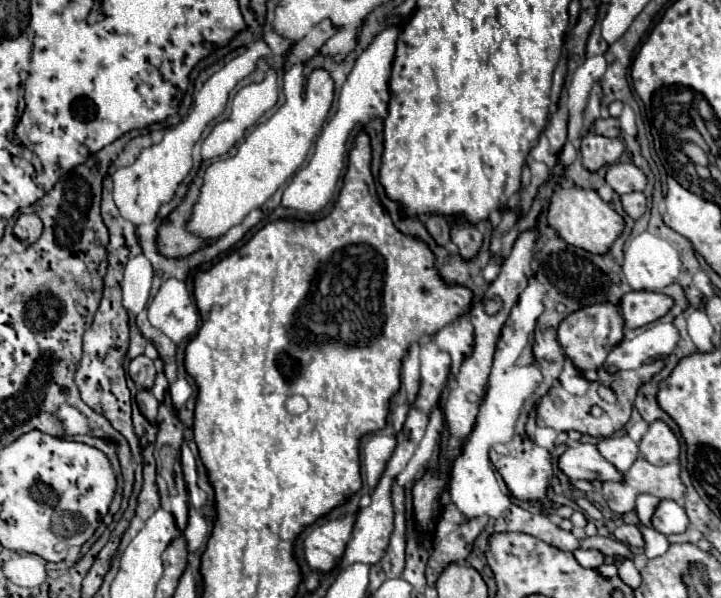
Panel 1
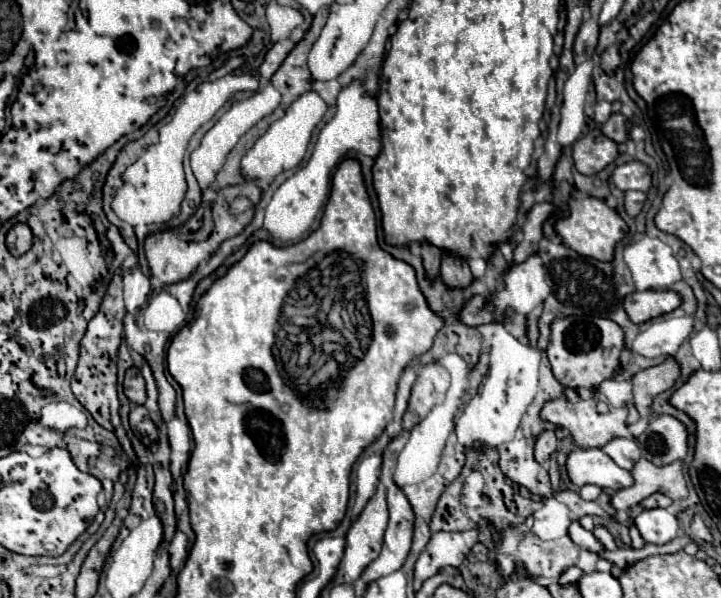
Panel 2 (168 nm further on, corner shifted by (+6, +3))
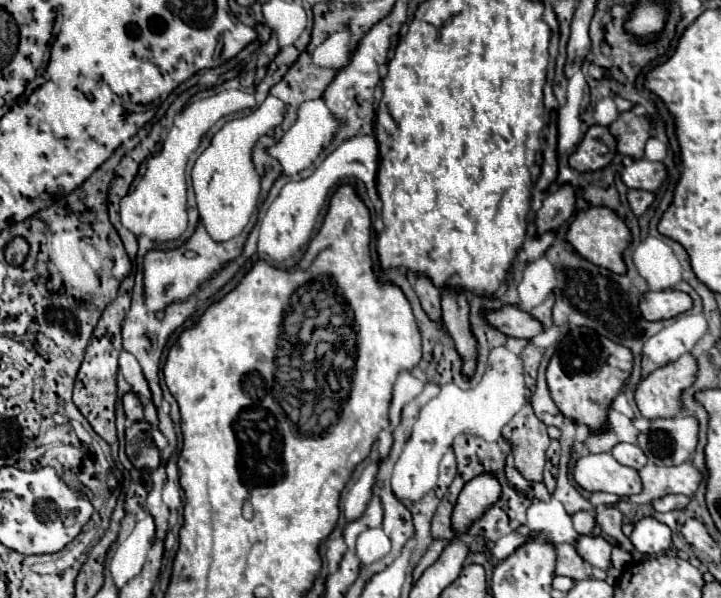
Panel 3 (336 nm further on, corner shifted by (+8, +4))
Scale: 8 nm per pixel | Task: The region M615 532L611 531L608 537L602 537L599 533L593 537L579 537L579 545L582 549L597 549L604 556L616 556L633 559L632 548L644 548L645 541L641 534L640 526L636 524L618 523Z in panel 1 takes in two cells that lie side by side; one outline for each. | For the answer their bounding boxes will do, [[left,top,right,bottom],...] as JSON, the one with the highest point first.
[[611,523,645,548],[579,533,634,559]]

